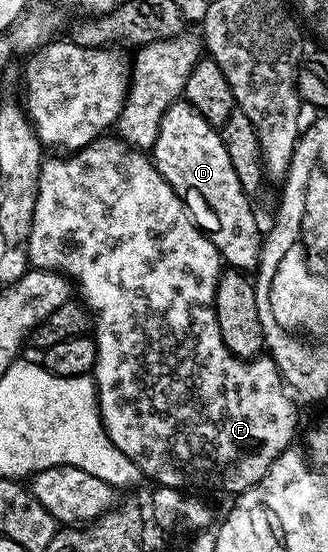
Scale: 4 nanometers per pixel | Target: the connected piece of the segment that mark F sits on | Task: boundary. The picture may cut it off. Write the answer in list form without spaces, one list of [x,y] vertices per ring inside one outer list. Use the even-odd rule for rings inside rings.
[[[102,138],[88,144],[86,148],[78,148],[72,154],[57,154],[54,160],[42,159],[37,201],[33,225],[29,235],[29,262],[34,268],[46,268],[52,272],[61,272],[75,282],[75,288],[81,292],[101,292],[101,300],[88,303],[91,313],[91,324],[95,329],[97,341],[97,361],[91,373],[91,379],[97,385],[97,409],[101,411],[101,421],[105,433],[111,438],[113,445],[127,454],[131,462],[135,462],[138,473],[142,477],[150,476],[154,485],[163,488],[180,488],[182,490],[201,490],[197,488],[218,488],[221,492],[240,494],[263,478],[282,452],[290,447],[293,430],[297,426],[297,408],[294,397],[287,391],[278,370],[277,364],[268,355],[261,354],[256,359],[241,360],[233,356],[231,350],[223,344],[220,337],[219,323],[213,309],[213,294],[217,280],[223,271],[223,261],[217,248],[204,232],[197,227],[192,216],[185,209],[185,204],[175,194],[173,187],[159,174],[152,159],[144,151],[125,143],[120,138]],[[183,306],[193,306],[191,313],[183,312]]]

